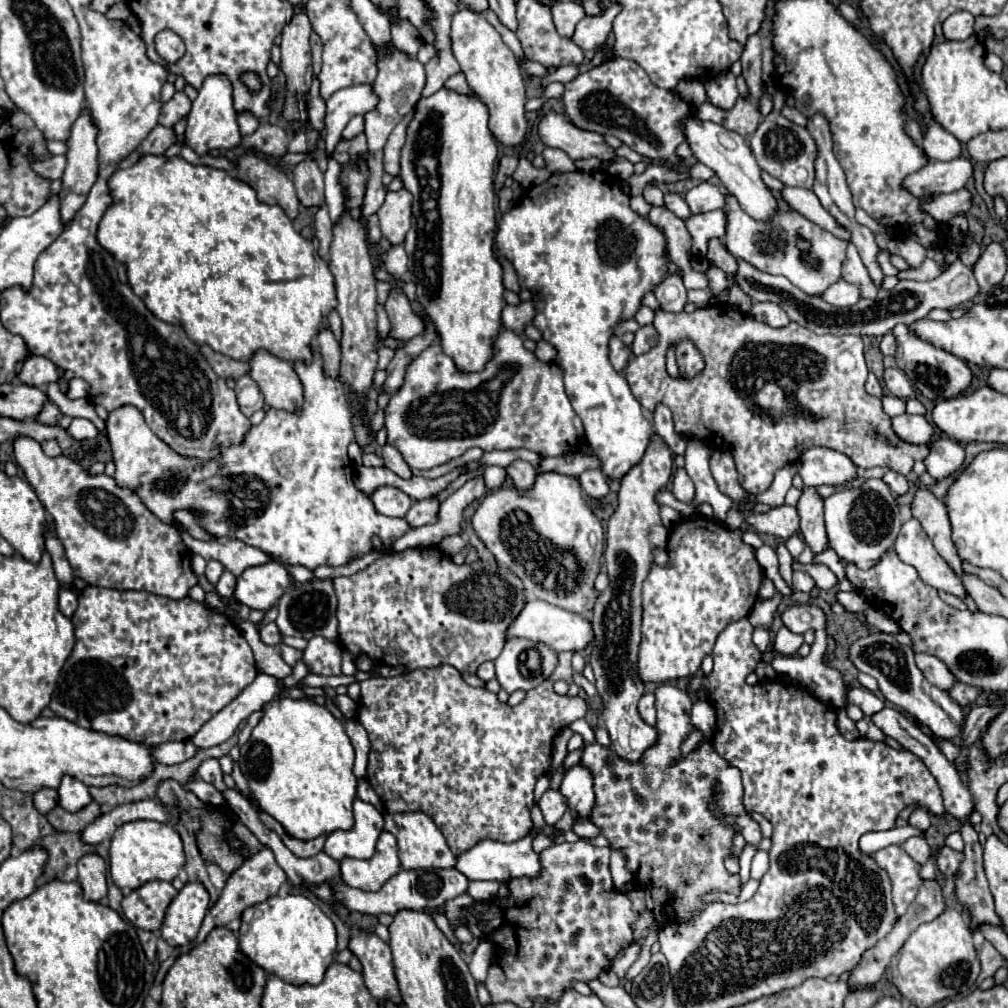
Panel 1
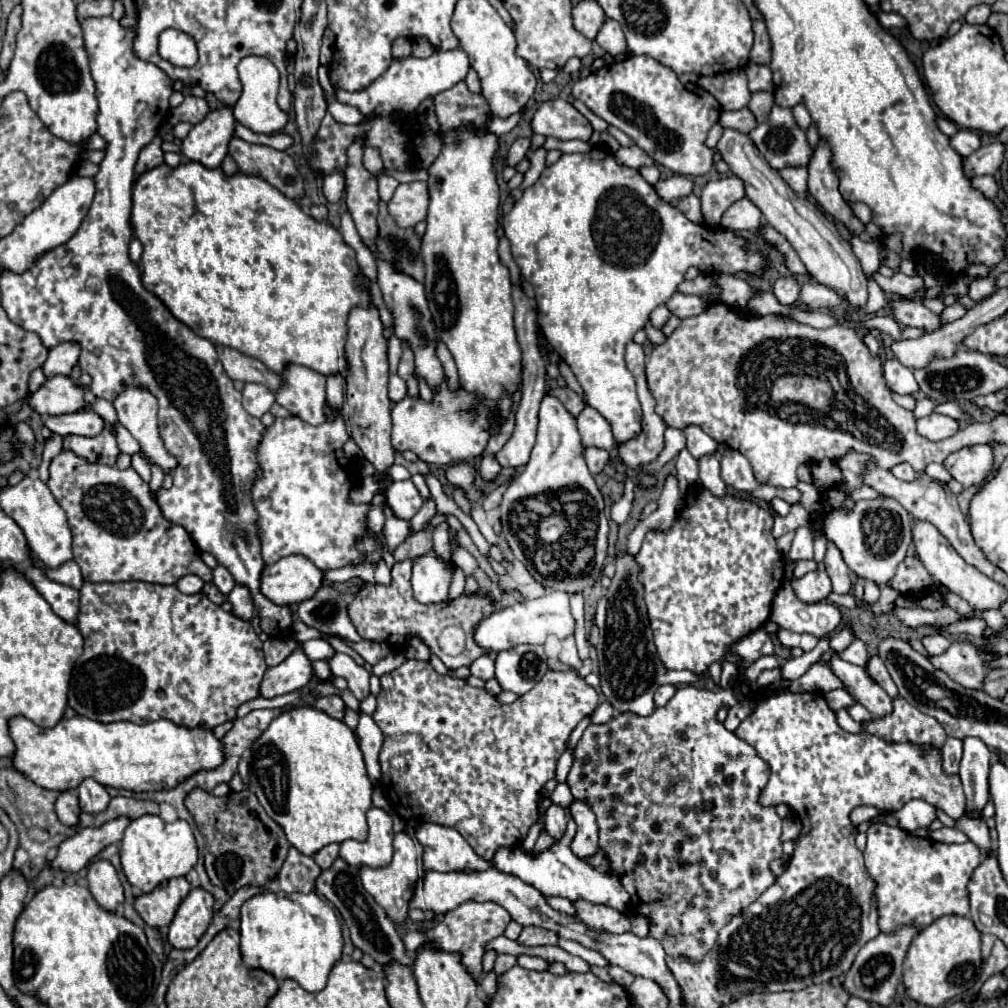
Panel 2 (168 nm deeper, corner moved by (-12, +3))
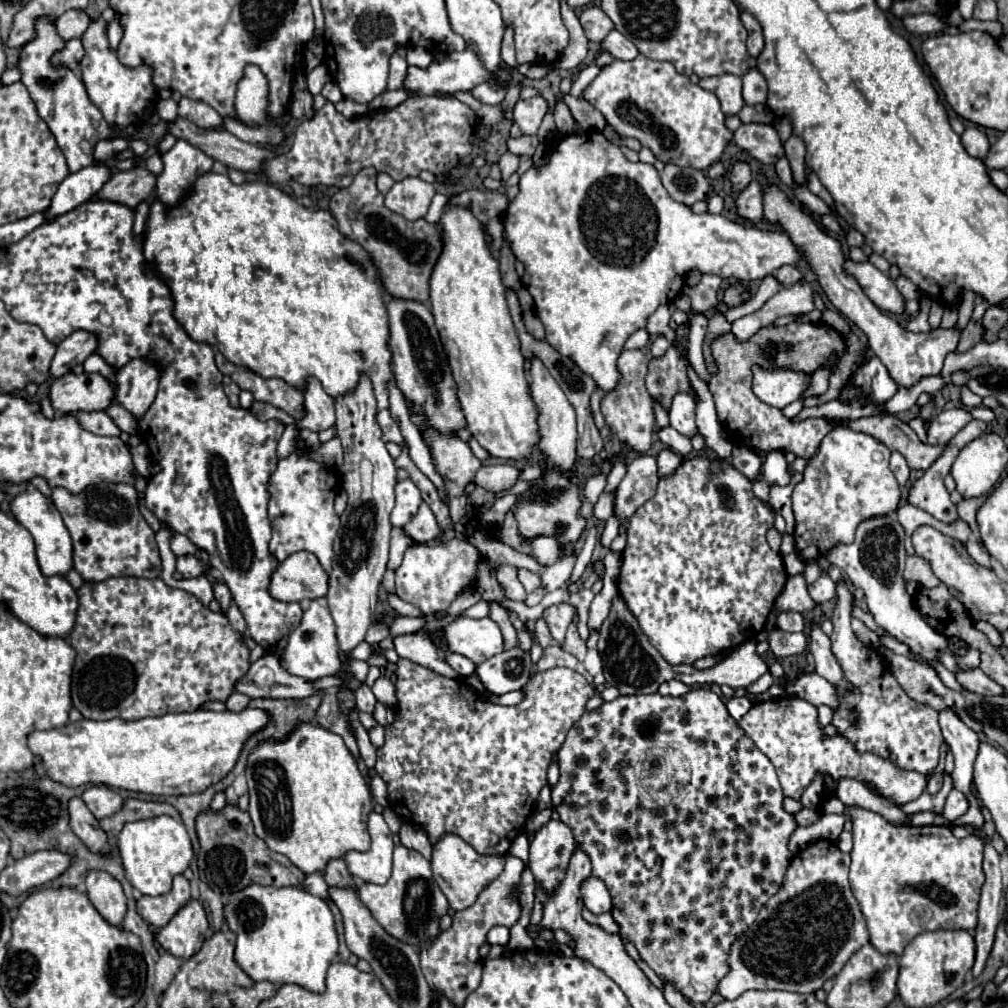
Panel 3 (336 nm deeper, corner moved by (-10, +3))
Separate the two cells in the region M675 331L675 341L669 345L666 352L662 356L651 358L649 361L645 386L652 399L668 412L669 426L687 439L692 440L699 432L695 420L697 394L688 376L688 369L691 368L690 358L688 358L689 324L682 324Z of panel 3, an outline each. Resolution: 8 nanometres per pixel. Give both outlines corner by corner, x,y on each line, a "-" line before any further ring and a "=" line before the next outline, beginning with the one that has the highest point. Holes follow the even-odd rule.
682,324
675,331
675,341
666,352
649,361
645,378
646,390
666,412
670,411
675,394
693,394
693,399
697,400
696,389
688,376
688,369
691,368
688,358
689,324
=
675,394
668,412
669,426
689,440
699,434
695,420
696,406
697,402
693,399
693,394

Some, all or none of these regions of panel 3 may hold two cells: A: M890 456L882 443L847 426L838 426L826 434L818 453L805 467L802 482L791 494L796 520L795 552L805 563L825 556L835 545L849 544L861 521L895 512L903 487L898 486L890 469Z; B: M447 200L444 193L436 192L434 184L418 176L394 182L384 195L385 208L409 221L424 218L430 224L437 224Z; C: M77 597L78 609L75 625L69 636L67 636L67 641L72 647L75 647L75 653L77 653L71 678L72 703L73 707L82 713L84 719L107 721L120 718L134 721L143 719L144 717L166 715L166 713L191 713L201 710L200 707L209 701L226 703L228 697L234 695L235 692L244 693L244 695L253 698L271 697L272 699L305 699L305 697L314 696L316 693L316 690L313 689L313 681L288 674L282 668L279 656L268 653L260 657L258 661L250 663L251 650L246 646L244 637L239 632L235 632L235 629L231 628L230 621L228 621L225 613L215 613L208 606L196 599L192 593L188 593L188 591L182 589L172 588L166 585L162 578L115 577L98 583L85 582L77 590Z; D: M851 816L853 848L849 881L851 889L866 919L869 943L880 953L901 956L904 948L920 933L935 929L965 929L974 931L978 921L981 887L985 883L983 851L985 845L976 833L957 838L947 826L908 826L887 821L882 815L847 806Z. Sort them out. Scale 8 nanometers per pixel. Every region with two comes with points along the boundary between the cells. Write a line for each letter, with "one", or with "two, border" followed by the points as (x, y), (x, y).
A: one
B: two, border (437, 192), (431, 198), (423, 217)
C: two, border (252, 663), (245, 672), (245, 675), (234, 686), (235, 691)
D: one

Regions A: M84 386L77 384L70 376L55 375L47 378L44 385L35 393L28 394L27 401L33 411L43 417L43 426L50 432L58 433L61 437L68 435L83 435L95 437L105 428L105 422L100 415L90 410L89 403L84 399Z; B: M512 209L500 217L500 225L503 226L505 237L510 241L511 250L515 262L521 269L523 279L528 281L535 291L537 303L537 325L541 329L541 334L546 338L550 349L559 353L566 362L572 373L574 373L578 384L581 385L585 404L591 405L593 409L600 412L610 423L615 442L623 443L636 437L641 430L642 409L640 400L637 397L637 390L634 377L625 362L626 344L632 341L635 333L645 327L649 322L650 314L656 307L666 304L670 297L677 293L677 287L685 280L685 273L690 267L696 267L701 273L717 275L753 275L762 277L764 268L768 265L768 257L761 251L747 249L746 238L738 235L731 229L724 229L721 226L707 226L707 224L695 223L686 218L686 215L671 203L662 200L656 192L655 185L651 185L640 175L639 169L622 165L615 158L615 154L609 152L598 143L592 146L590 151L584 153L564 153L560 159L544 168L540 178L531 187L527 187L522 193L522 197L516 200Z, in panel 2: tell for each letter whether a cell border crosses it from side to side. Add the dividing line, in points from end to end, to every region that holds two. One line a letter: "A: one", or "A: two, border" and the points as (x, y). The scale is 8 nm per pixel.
A: two, border (88, 408), (85, 407), (81, 410), (63, 414), (42, 416)
B: one

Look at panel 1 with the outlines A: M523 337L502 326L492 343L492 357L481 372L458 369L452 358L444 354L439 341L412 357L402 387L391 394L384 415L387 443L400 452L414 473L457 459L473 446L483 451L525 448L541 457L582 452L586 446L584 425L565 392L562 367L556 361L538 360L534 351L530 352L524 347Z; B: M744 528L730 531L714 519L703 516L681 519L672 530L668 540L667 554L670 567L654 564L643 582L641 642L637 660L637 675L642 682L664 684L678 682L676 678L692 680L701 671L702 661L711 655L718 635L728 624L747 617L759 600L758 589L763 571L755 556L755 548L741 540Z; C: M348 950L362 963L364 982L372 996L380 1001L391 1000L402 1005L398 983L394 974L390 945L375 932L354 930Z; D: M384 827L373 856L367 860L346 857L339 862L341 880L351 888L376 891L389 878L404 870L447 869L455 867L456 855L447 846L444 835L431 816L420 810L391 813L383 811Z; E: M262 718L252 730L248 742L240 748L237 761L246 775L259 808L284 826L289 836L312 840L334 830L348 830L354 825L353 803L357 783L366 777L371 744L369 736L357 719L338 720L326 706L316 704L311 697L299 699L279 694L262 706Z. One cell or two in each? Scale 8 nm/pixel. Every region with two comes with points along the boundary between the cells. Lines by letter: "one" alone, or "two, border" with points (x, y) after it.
A: one
B: one
C: one
D: two, border (383, 831), (387, 830), (396, 840), (401, 868)
E: two, border (345, 723), (344, 730), (354, 750), (352, 771), (358, 779)

